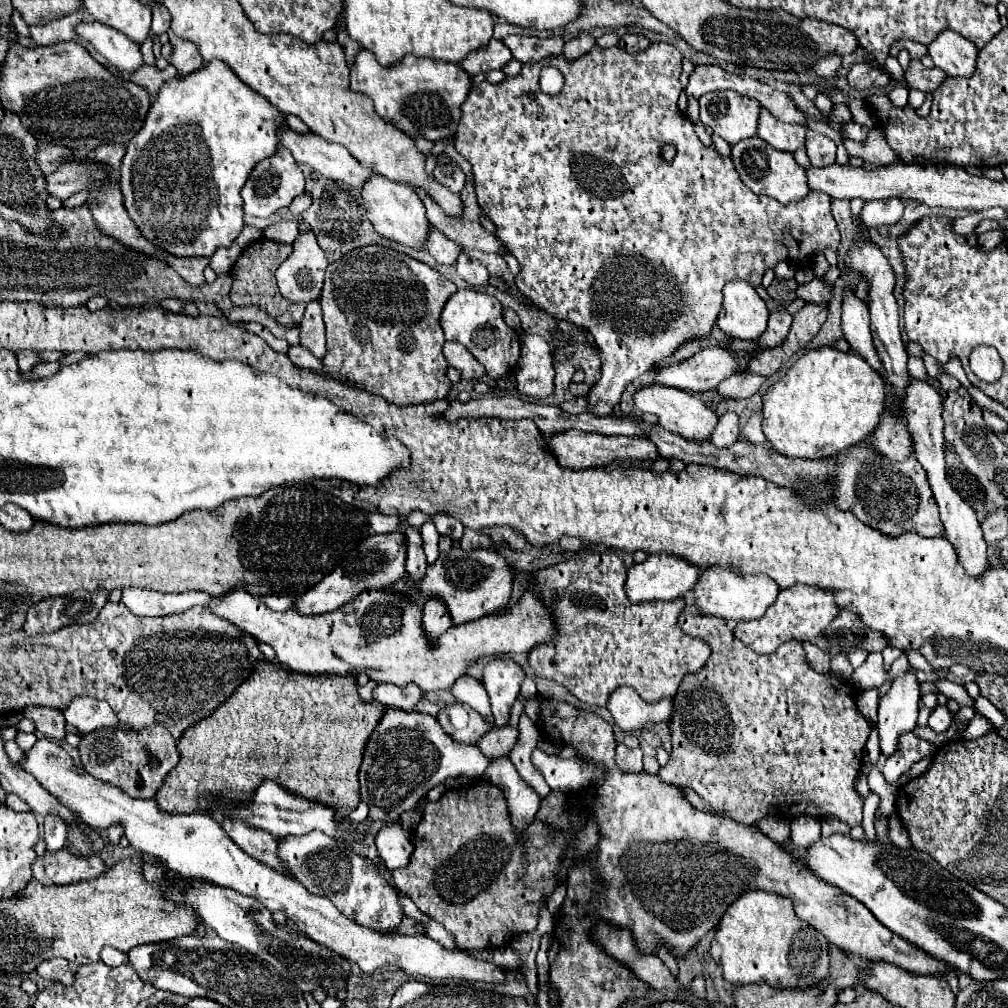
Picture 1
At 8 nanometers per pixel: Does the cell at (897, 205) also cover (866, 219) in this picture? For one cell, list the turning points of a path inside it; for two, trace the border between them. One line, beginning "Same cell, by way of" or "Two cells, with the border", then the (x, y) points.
Same cell, by way of (882, 216)

